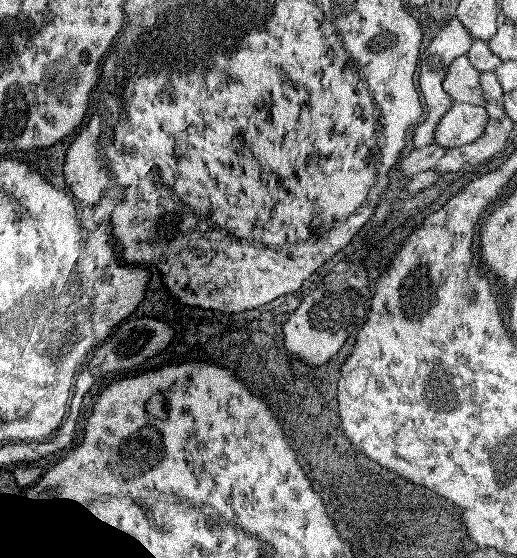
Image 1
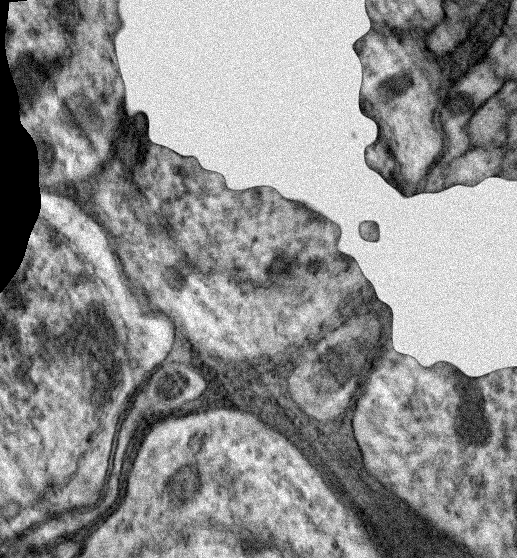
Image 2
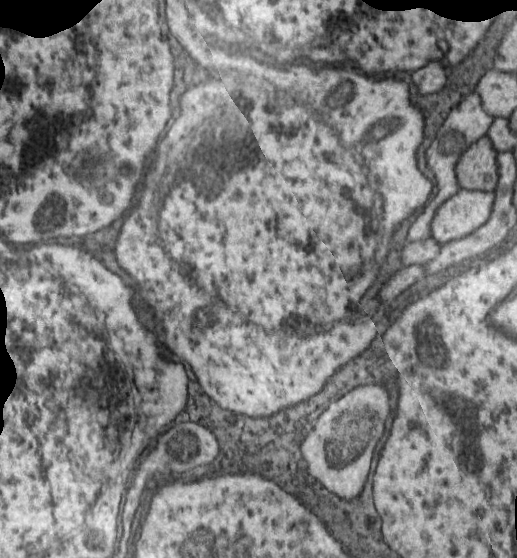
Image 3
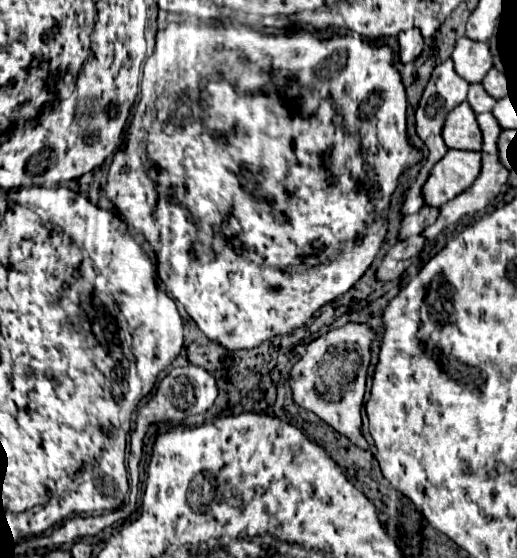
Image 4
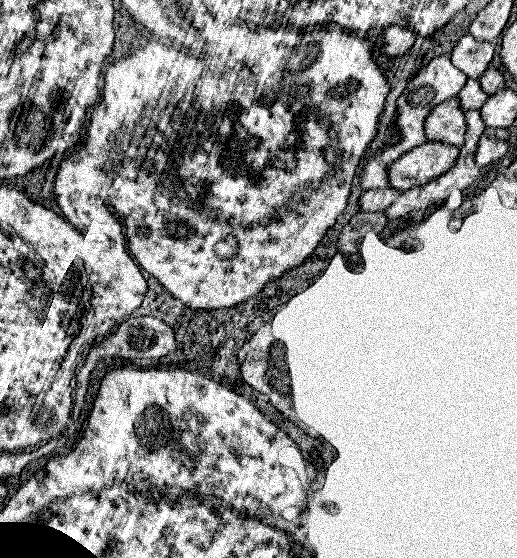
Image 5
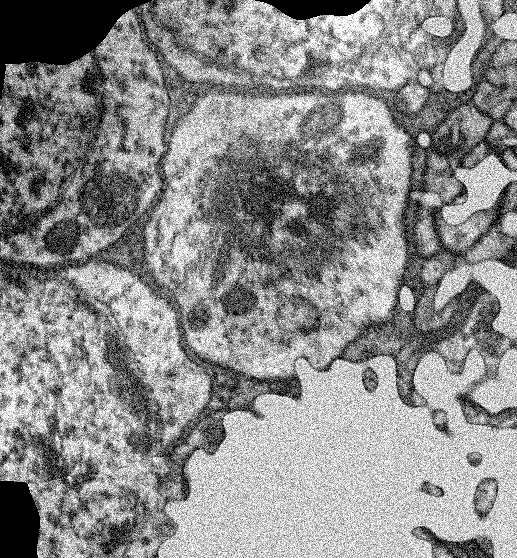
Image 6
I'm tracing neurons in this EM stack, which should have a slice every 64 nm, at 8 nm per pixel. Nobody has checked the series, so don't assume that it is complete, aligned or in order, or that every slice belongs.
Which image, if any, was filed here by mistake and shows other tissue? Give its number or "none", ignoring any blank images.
none

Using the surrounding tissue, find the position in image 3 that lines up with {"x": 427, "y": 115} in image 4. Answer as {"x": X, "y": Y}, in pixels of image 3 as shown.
{"x": 435, "y": 153}

